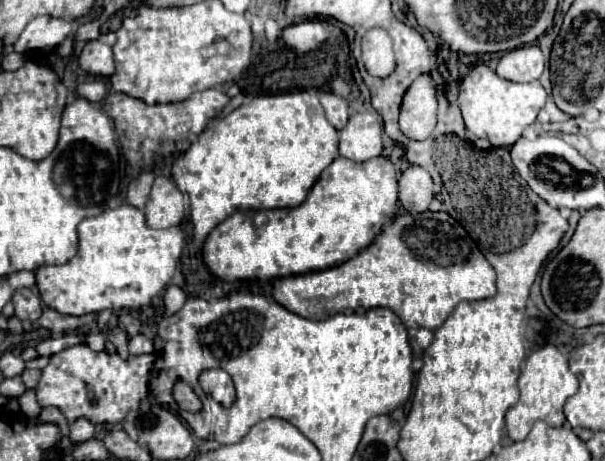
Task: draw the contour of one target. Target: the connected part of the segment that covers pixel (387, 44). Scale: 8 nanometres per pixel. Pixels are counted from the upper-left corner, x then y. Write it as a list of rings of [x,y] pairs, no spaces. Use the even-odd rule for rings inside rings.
[[[374,28],[362,38],[362,62],[370,76],[388,76],[394,70],[392,40],[386,30]]]

